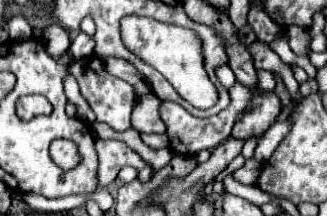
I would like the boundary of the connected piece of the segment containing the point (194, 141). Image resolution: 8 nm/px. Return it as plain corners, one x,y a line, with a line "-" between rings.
258,70
258,84
252,88
252,86
246,86
242,82
236,82
232,88
228,88
228,92
230,92
230,106
226,110
222,110
220,114
212,116
212,118
194,118
184,108
180,108
176,102
164,100
160,104
160,116
162,116
164,124
166,124
166,134
170,138
170,150
174,154
180,154
180,156
194,156
200,150
216,148
218,144
222,144
224,140
230,138
230,132
232,132
232,126
234,126
236,118
252,104
252,96
260,96
264,92
272,92
274,86
276,86
274,74
266,72
266,70

